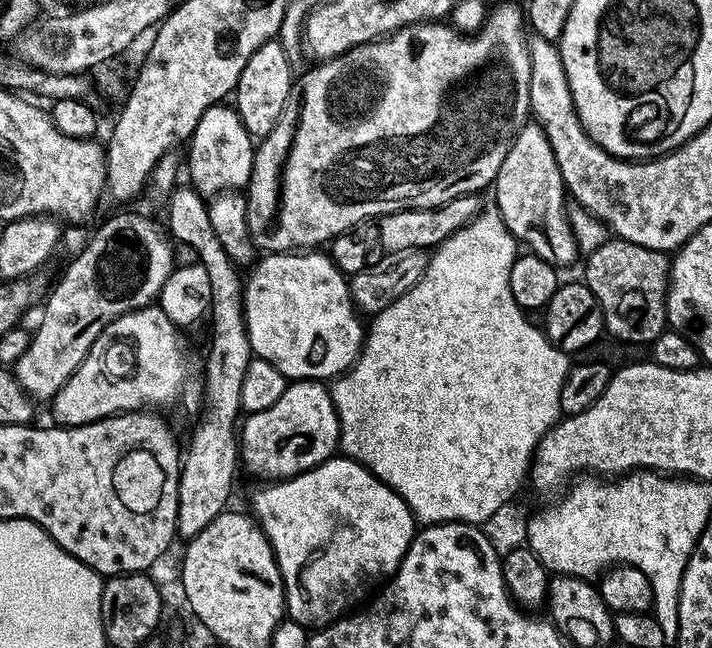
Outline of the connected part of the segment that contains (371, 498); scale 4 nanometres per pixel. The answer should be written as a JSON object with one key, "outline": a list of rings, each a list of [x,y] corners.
{"outline":[[[343,454],[333,456],[317,468],[291,476],[289,480],[268,482],[260,487],[264,488],[258,489],[252,496],[251,515],[258,521],[276,555],[284,583],[287,619],[309,630],[335,624],[377,587],[376,579],[379,576],[395,576],[418,531],[416,517],[399,494],[381,482],[371,470]]]}

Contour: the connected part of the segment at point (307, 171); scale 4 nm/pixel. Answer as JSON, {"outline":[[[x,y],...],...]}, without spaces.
{"outline":[[[500,4],[497,8],[493,7],[489,11],[488,17],[484,20],[484,25],[477,30],[475,34],[465,34],[456,31],[448,22],[425,22],[423,24],[411,24],[405,28],[399,28],[392,35],[383,37],[379,40],[372,40],[368,44],[362,46],[354,46],[350,50],[346,50],[340,56],[335,56],[329,60],[317,63],[312,66],[309,72],[304,72],[295,77],[292,85],[292,93],[288,95],[288,101],[284,104],[282,114],[278,118],[278,122],[274,126],[274,130],[270,130],[270,134],[266,134],[264,140],[259,141],[255,145],[256,157],[254,158],[254,166],[252,167],[252,177],[248,180],[246,195],[248,198],[248,234],[252,237],[252,243],[256,245],[261,253],[271,254],[273,252],[298,252],[301,250],[316,250],[321,246],[327,245],[329,242],[336,239],[344,232],[353,231],[363,220],[389,216],[395,212],[402,210],[414,210],[415,208],[437,208],[446,202],[450,202],[459,196],[471,196],[473,194],[483,193],[483,188],[495,181],[498,170],[502,166],[502,161],[506,158],[506,154],[512,145],[512,139],[519,134],[520,129],[524,127],[530,116],[528,106],[528,87],[530,86],[530,54],[528,53],[529,37],[526,33],[526,12],[523,7],[520,8],[516,4]]]}

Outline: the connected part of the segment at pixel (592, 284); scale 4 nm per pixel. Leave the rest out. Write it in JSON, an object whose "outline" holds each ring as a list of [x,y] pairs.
{"outline":[[[609,238],[598,250],[587,253],[588,265],[584,268],[583,283],[598,298],[600,309],[604,315],[604,326],[609,337],[623,340],[625,344],[651,345],[664,331],[668,322],[668,270],[670,260],[665,253],[650,250],[646,246],[638,246],[629,240]]]}

